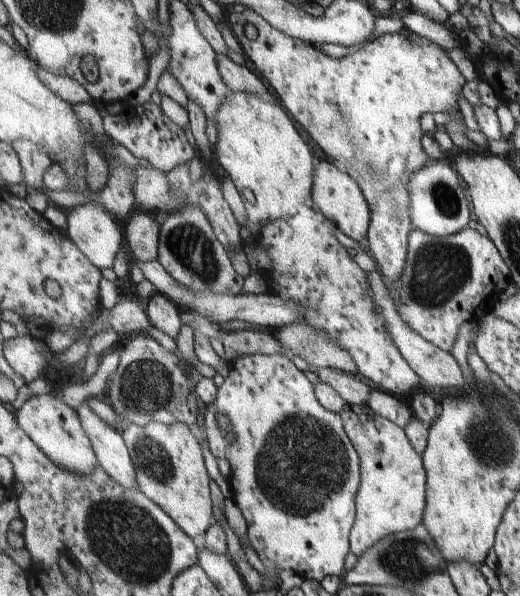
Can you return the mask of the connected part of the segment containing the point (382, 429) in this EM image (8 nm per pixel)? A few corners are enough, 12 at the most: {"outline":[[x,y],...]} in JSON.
{"outline":[[368,405],[340,414],[361,460],[359,559],[415,529],[427,470],[407,431]]}

